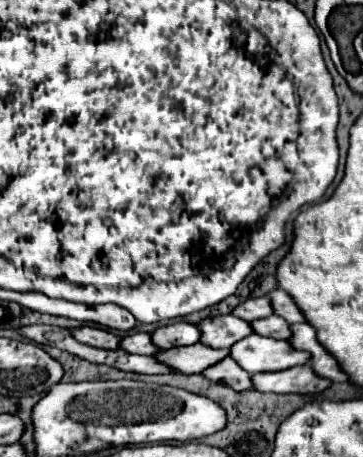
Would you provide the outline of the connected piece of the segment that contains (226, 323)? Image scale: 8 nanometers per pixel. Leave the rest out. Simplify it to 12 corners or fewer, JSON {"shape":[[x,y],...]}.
{"shape":[[233,314],[199,320],[201,344],[231,348],[253,332]]}

